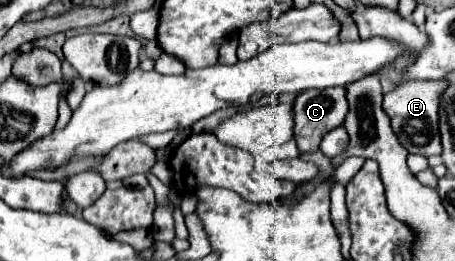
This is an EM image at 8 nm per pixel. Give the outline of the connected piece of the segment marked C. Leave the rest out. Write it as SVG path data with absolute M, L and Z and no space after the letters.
M331 87L325 91L309 89L295 97L295 141L301 153L313 153L319 151L321 139L325 133L329 133L335 127L341 127L347 115L347 99L345 99L345 87Z

